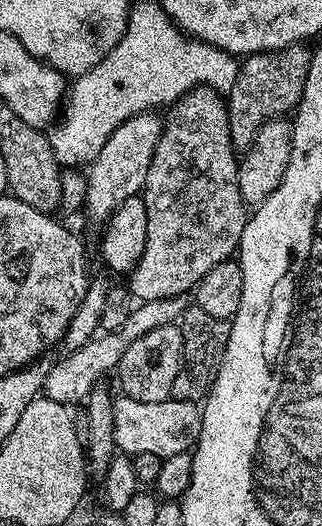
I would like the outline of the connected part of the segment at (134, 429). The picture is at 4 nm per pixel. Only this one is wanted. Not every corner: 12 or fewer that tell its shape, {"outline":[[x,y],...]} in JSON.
{"outline":[[114,400],[114,445],[133,457],[190,451],[197,402]]}

